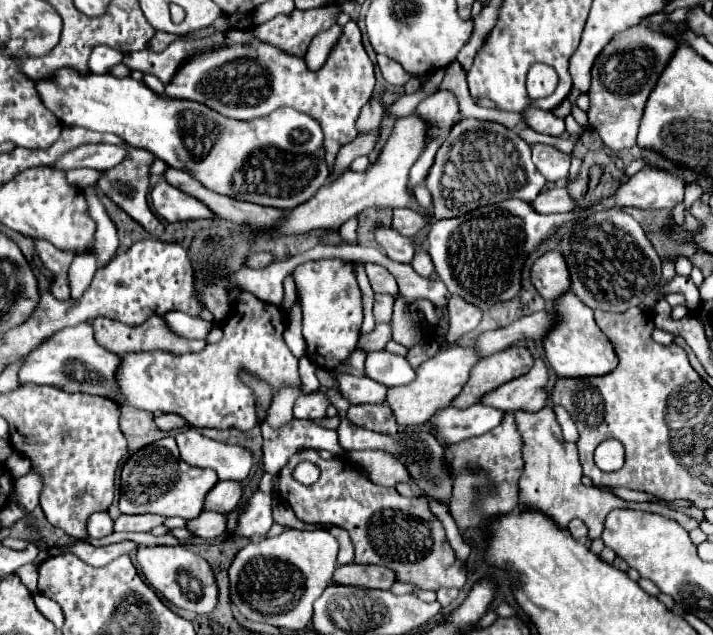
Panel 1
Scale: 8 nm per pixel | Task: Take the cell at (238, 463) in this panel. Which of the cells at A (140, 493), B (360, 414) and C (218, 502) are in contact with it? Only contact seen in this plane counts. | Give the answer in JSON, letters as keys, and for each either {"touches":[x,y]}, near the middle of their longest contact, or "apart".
{"A":{"touches":[193,465]},"B":"apart","C":{"touches":[230,479]}}

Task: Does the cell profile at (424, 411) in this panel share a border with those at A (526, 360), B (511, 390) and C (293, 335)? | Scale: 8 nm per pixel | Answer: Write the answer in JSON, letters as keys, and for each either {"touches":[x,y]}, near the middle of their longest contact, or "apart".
{"A":{"touches":[466,382]},"B":"apart","C":"apart"}

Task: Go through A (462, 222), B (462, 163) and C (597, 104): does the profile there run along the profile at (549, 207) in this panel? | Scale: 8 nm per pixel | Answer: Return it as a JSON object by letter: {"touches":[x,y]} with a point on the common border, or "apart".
{"A":{"touches":[549,213]},"B":{"touches":[537,195]},"C":"apart"}

